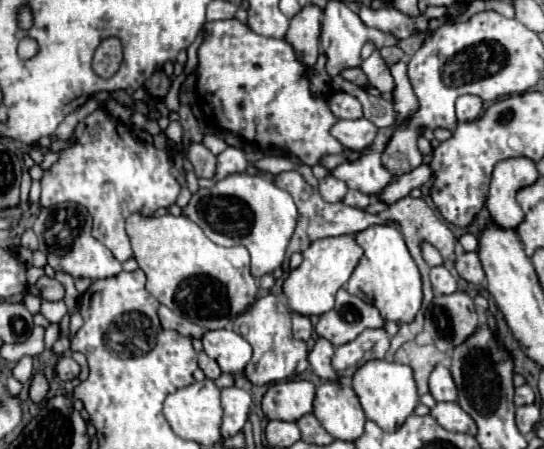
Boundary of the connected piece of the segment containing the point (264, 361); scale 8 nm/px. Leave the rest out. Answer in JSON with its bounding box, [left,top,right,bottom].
[234,294,308,384]

